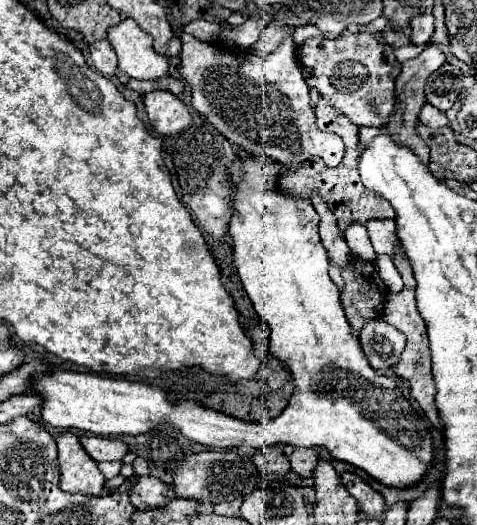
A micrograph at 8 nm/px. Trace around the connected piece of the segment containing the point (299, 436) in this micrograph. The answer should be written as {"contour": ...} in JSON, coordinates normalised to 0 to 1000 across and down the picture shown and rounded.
{"contour":[[[516,288],[499,291],[495,307],[486,307],[486,314],[478,318],[478,349],[491,360],[482,368],[491,406],[478,425],[478,444],[486,451],[486,490],[499,528],[520,566],[532,573],[537,592],[562,611],[570,627],[566,669],[612,710],[616,749],[604,775],[566,806],[520,806],[449,779],[432,779],[411,764],[382,764],[373,771],[361,771],[348,749],[319,733],[210,718],[197,710],[101,703],[75,710],[63,726],[63,745],[88,756],[92,806],[130,817],[168,817],[197,829],[298,829],[344,802],[361,813],[373,813],[373,821],[382,821],[394,836],[461,855],[503,848],[524,848],[532,855],[570,848],[671,851],[692,867],[692,874],[734,882],[738,890],[759,893],[809,928],[868,928],[897,905],[910,882],[910,840],[901,813],[885,802],[885,787],[872,787],[864,764],[843,752],[830,726],[818,726],[809,714],[792,714],[776,699],[755,650],[738,638],[738,623],[713,577],[713,550],[688,524],[688,482],[667,448],[671,413],[658,402],[650,379],[608,371],[600,375],[595,368],[587,368],[587,326],[591,314],[574,303],[562,303],[553,295],[520,295]]]}

